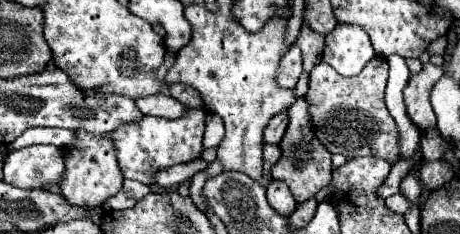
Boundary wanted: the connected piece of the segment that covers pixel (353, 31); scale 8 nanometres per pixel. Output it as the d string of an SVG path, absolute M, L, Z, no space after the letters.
M338 24L326 36L324 62L334 66L342 76L358 74L372 58L374 58L372 44L366 32L358 26Z

